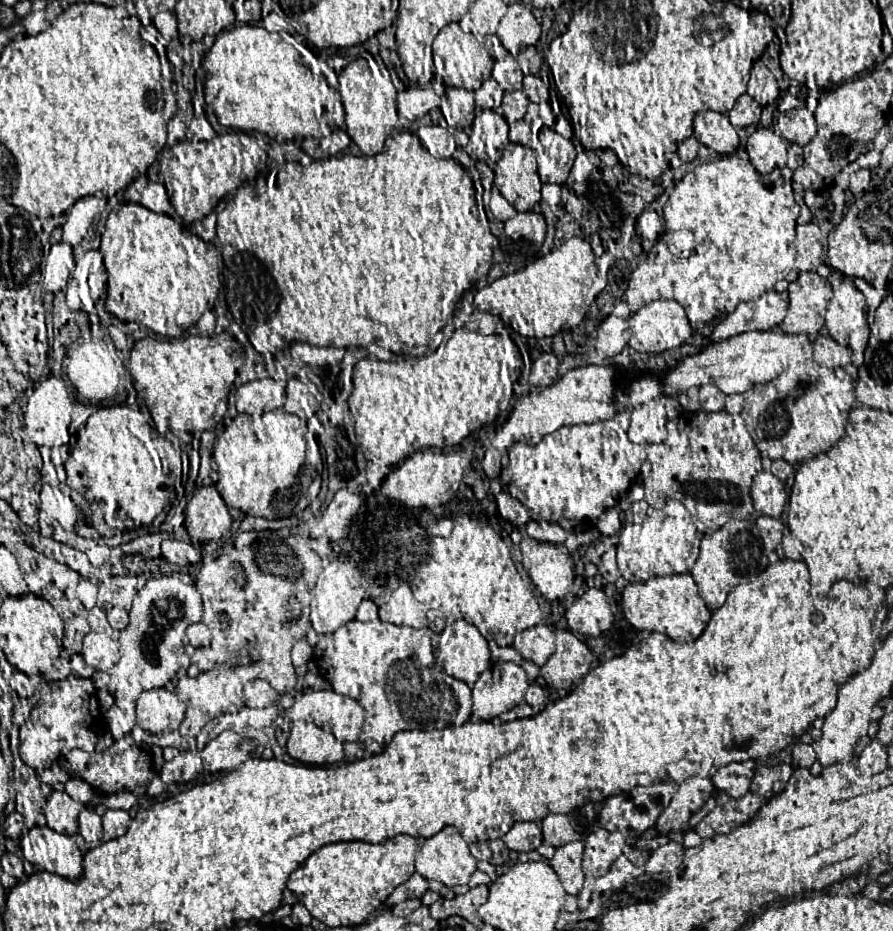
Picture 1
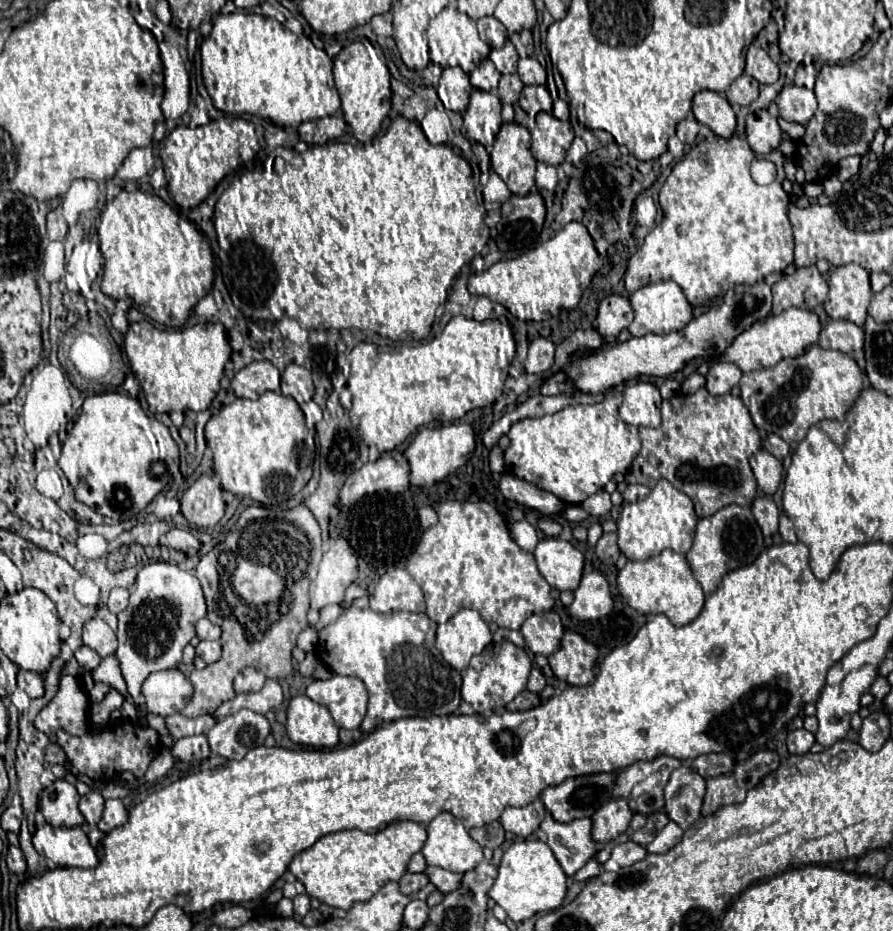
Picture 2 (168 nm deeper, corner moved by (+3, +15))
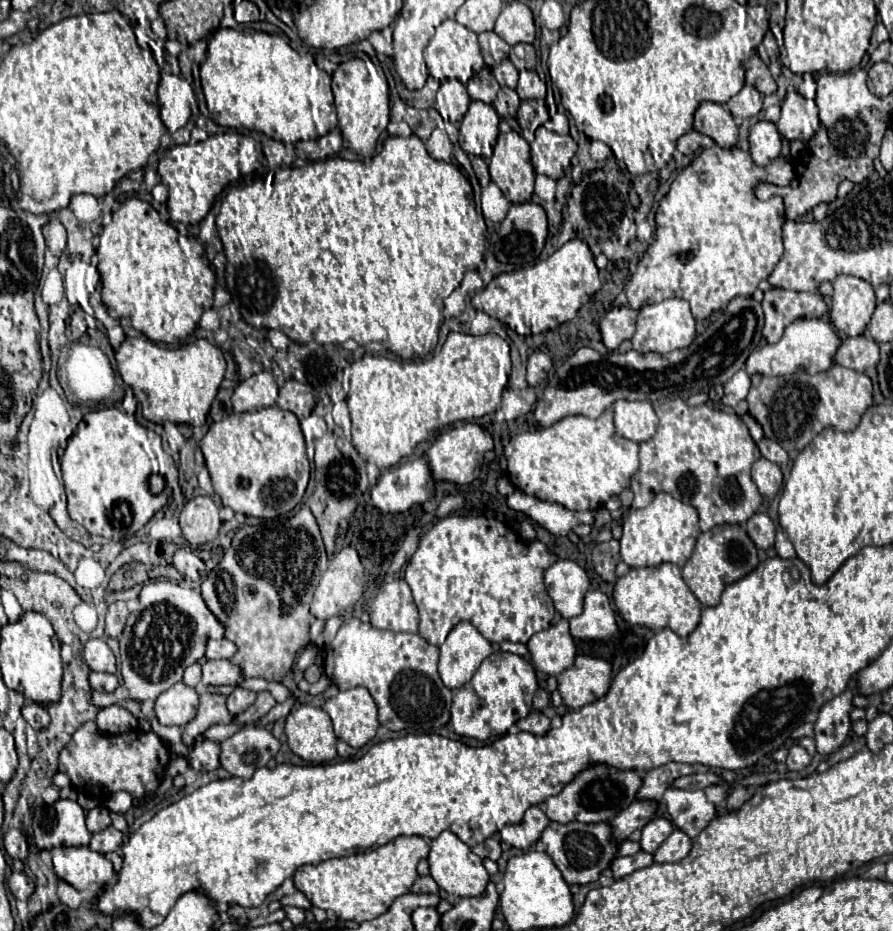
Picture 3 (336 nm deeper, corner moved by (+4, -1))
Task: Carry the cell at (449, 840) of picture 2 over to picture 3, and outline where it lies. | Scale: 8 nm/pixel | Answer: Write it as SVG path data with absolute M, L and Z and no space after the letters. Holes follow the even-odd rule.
M444 830L438 838L430 842L430 876L438 884L438 888L446 890L454 896L480 896L488 884L488 872L482 866L482 858L478 858L454 832Z

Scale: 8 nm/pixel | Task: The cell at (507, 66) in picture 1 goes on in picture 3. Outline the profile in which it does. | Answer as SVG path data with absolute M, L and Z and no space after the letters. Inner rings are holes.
M504 60L502 64L498 64L492 72L494 72L496 80L500 82L500 86L516 88L516 84L518 84L518 70L514 68L514 64L510 60Z

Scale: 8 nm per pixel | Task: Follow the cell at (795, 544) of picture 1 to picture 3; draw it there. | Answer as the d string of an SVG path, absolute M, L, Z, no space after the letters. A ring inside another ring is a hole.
M778 530L774 548L776 548L776 552L778 552L778 556L780 556L780 558L794 558L794 556L796 556L794 546L792 546L792 542L788 540L788 536L784 534L784 530Z

